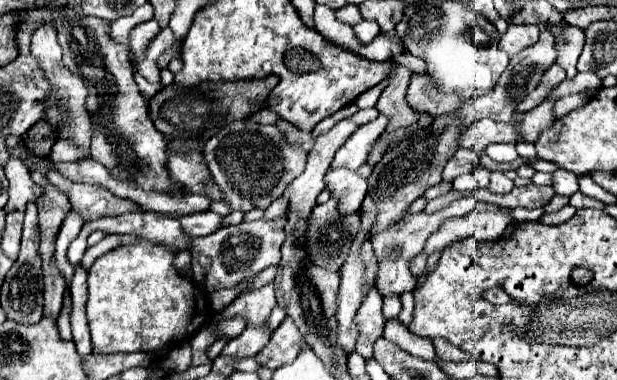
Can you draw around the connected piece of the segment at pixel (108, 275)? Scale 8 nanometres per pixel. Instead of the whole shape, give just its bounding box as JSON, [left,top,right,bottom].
[86,240,210,354]

